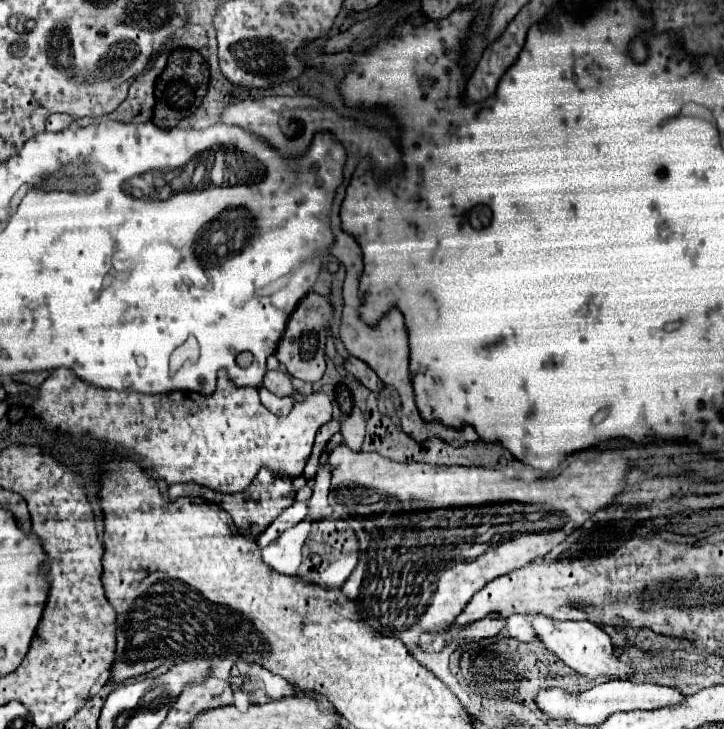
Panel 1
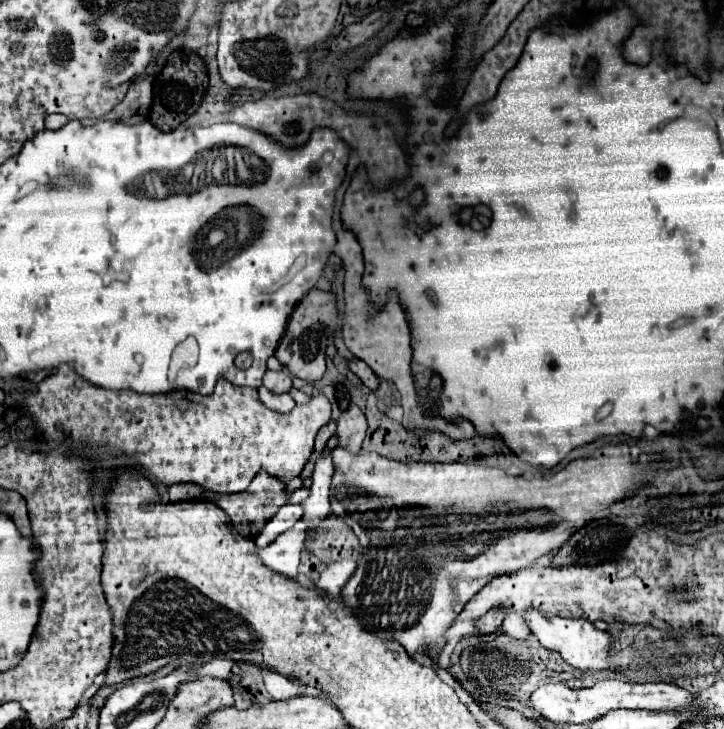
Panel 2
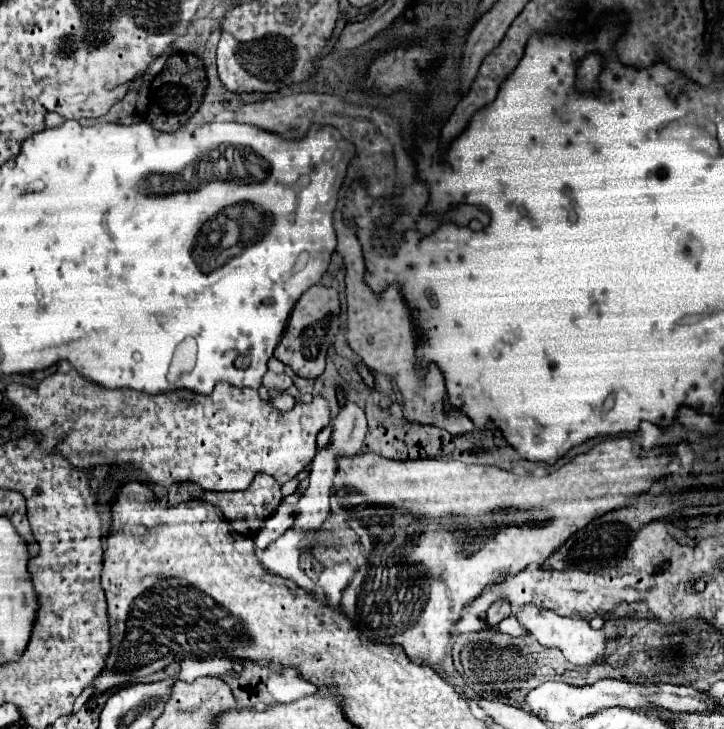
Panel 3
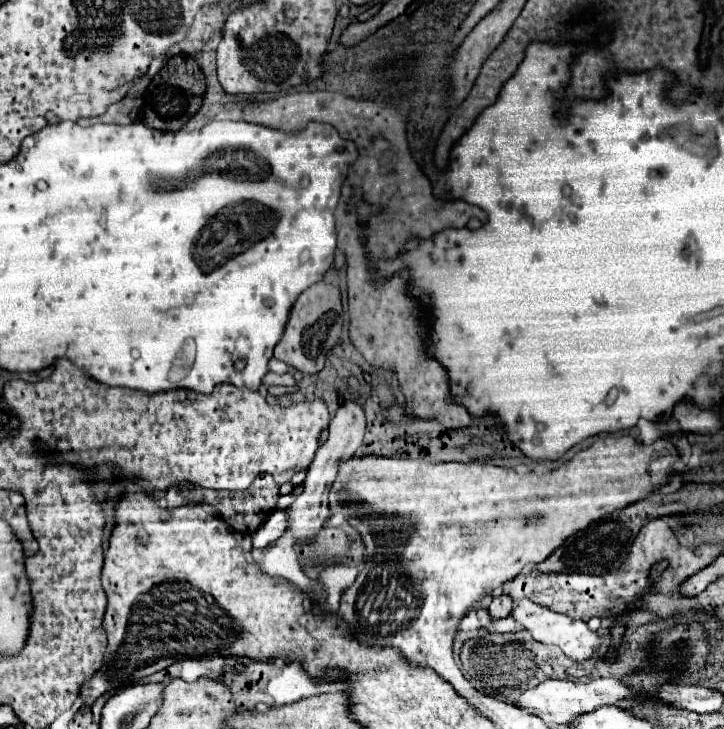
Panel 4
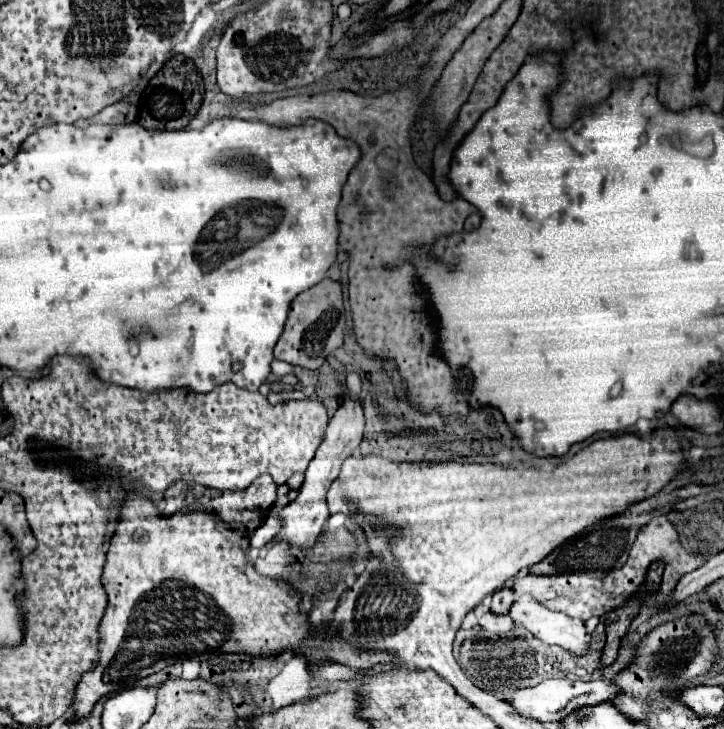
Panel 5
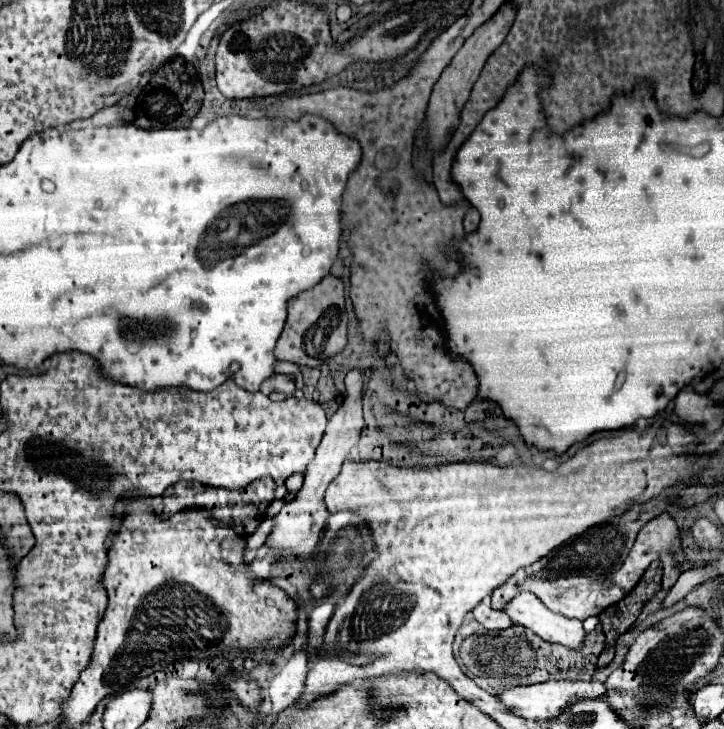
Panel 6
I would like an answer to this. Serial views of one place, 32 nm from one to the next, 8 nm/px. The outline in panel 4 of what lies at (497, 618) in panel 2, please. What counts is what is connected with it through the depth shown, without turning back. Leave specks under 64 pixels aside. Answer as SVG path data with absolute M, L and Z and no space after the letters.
M500 594L500 596L494 596L492 598L492 604L488 606L488 612L492 618L504 618L510 614L510 608L512 608L512 600L508 594Z

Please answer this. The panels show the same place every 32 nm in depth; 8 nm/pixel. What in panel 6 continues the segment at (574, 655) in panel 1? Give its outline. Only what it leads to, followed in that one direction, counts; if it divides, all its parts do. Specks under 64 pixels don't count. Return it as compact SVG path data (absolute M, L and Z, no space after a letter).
M520 592L516 598L506 602L504 612L514 624L532 628L540 638L568 648L580 648L586 636L582 621L550 612L532 592Z

